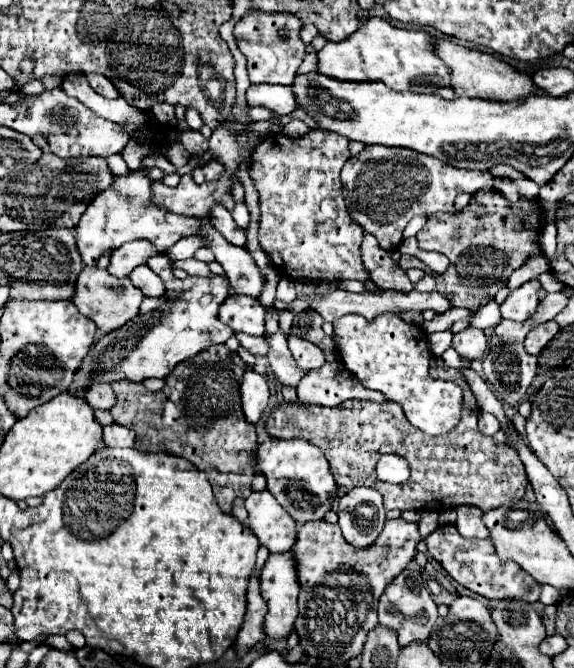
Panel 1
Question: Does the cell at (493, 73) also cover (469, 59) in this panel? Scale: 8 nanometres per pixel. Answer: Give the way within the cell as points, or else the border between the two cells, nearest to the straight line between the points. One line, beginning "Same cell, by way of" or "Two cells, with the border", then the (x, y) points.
Same cell, by way of (483, 65)

